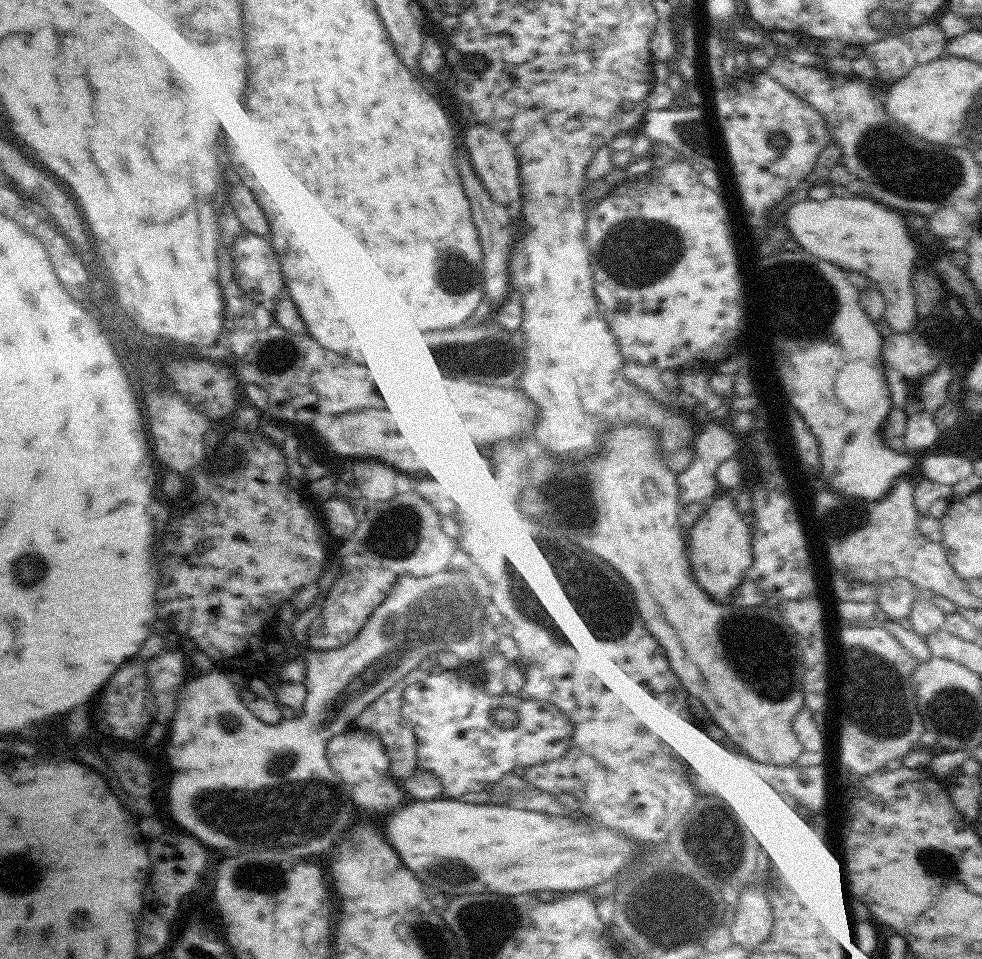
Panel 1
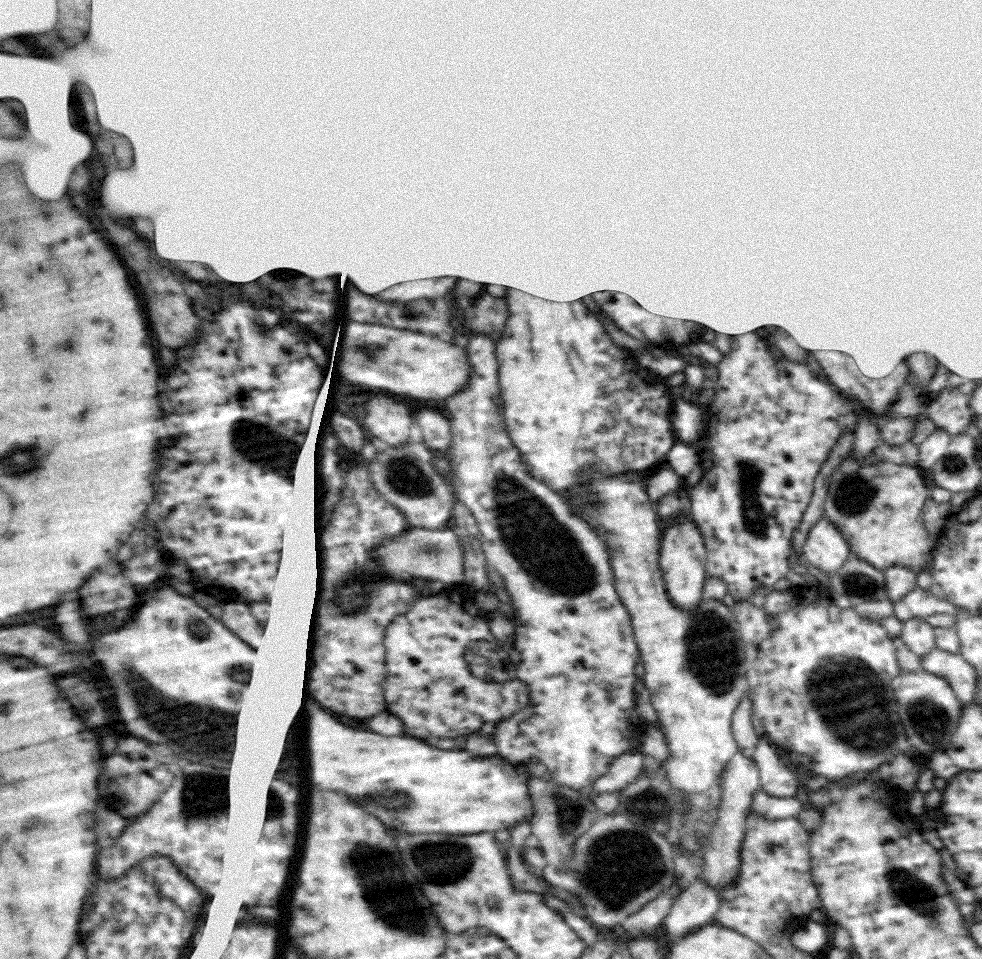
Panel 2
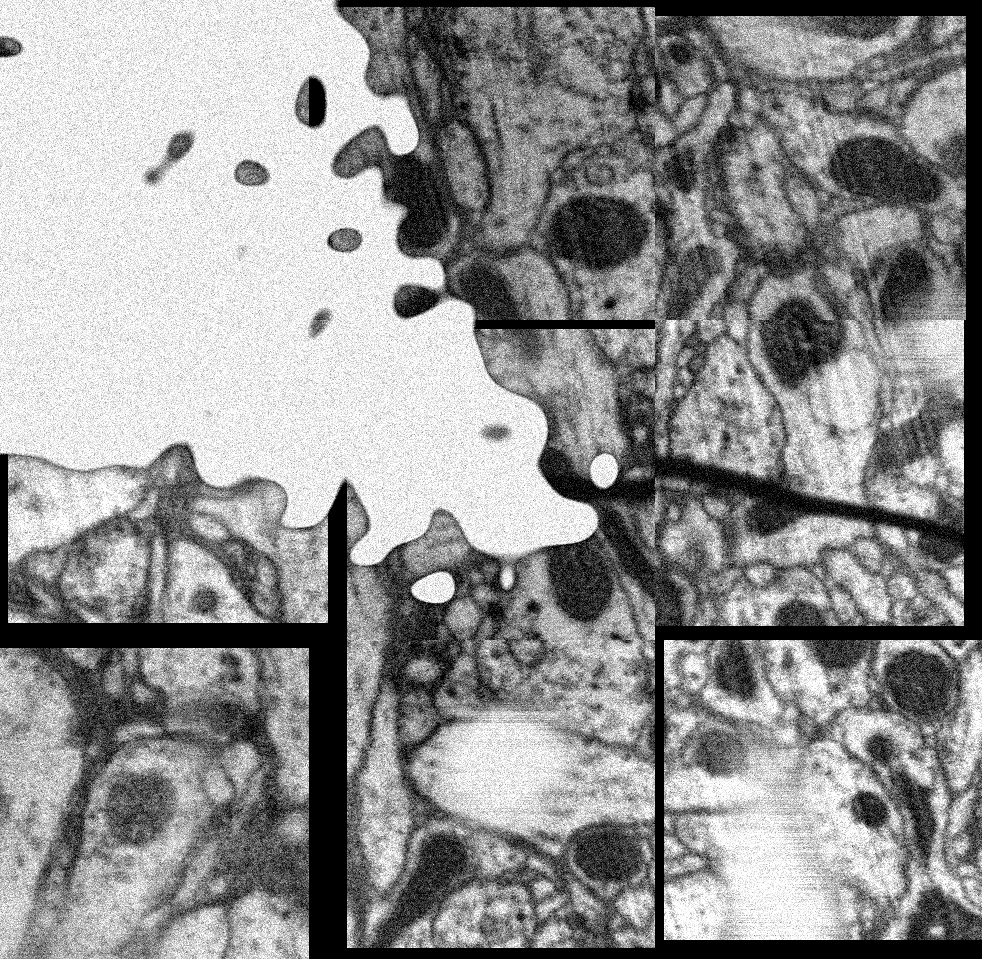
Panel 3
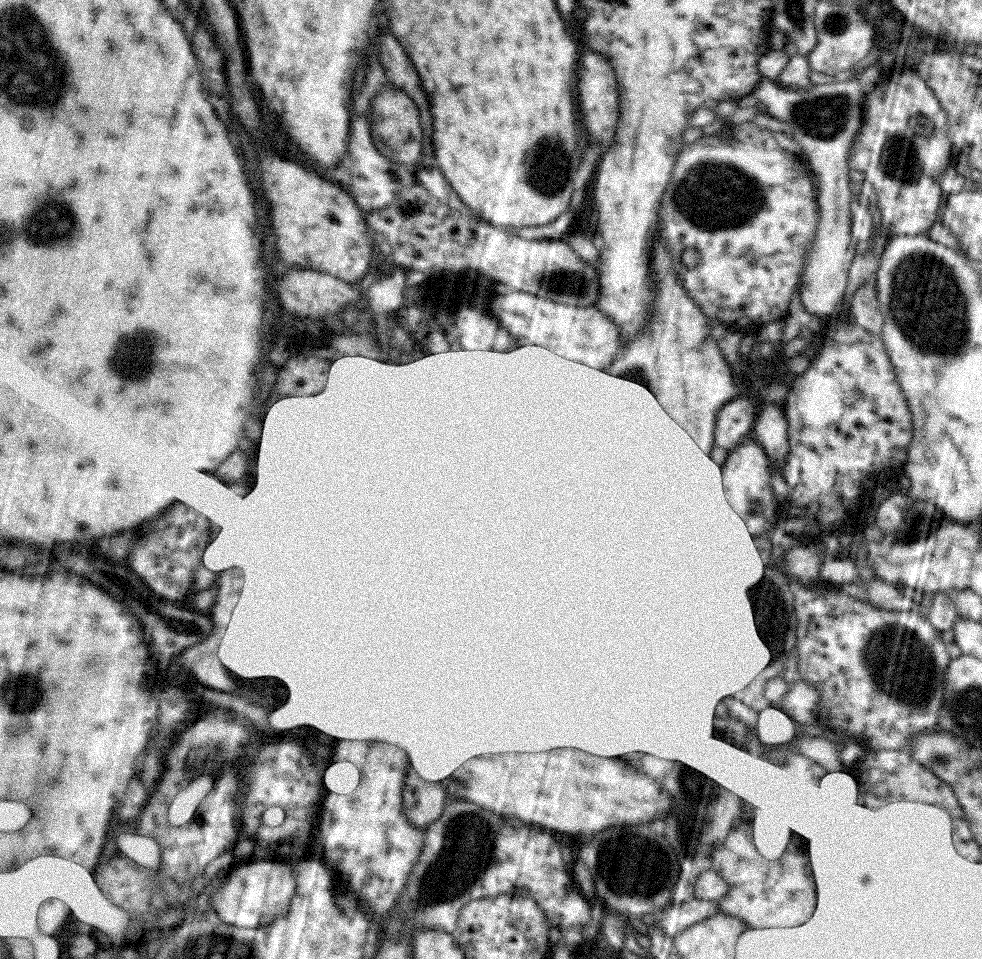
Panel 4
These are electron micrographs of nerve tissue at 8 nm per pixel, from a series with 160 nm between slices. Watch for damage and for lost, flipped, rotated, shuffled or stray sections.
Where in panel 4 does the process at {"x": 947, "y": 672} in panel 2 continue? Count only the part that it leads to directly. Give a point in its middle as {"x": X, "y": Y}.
{"x": 973, "y": 637}

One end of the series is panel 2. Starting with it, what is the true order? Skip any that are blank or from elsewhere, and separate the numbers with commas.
2, 1, 4, 3

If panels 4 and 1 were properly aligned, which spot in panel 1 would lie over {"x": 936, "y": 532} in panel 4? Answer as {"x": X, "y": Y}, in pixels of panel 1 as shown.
{"x": 857, "y": 539}

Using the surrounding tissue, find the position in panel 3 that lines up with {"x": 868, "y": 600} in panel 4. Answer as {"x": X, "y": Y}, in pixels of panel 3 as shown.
{"x": 777, "y": 574}

